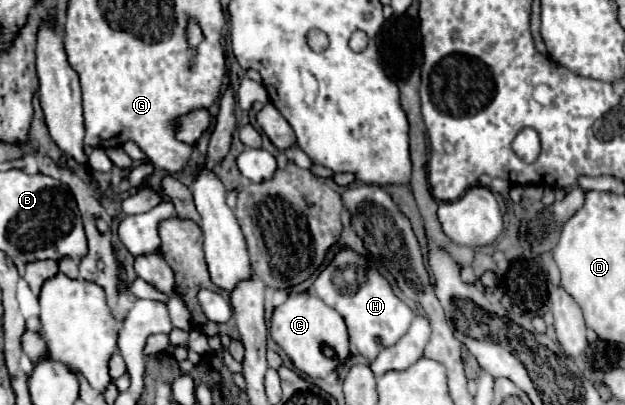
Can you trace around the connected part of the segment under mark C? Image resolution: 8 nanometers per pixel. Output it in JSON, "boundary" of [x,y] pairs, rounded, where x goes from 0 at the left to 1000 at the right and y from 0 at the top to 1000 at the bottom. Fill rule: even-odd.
{"boundary":[[[494,721],[462,726],[459,746],[440,760],[434,785],[434,835],[466,884],[469,904],[494,933],[520,933],[526,919],[533,919],[542,899],[549,899],[558,884],[558,835],[552,790],[539,765],[533,765],[514,736]],[[520,854],[533,859],[539,884],[523,884],[517,874]]]}

